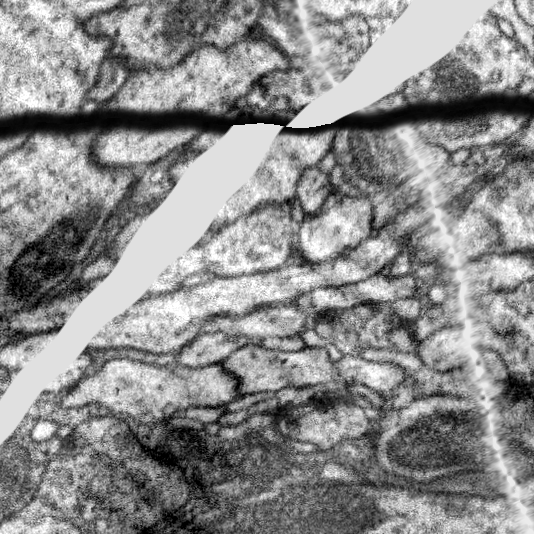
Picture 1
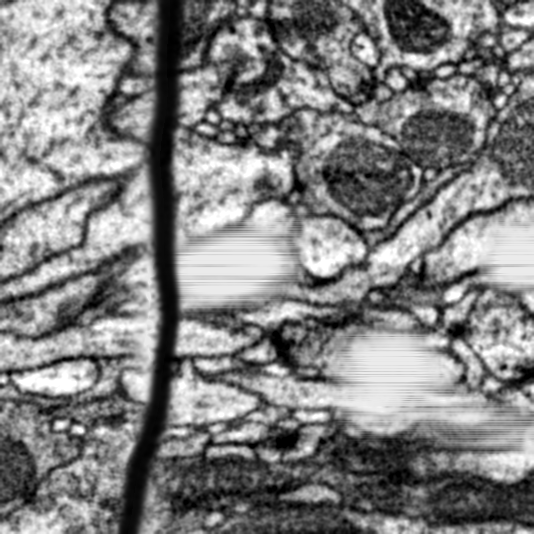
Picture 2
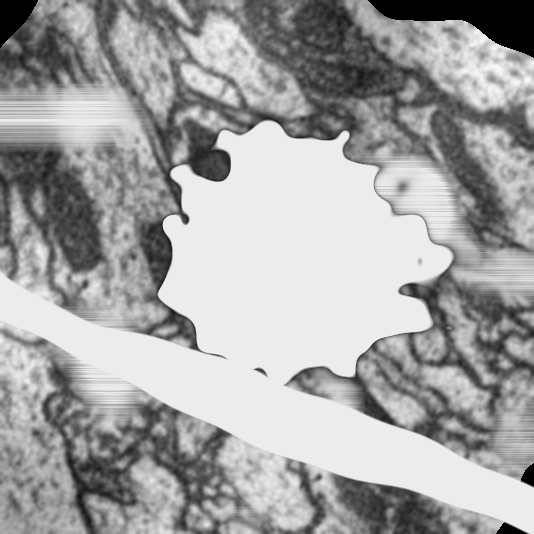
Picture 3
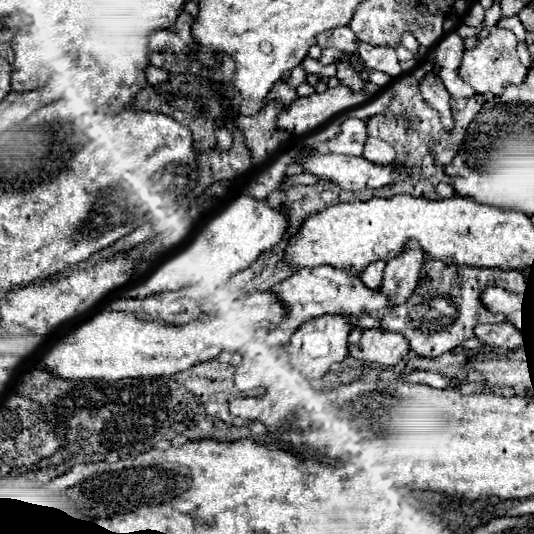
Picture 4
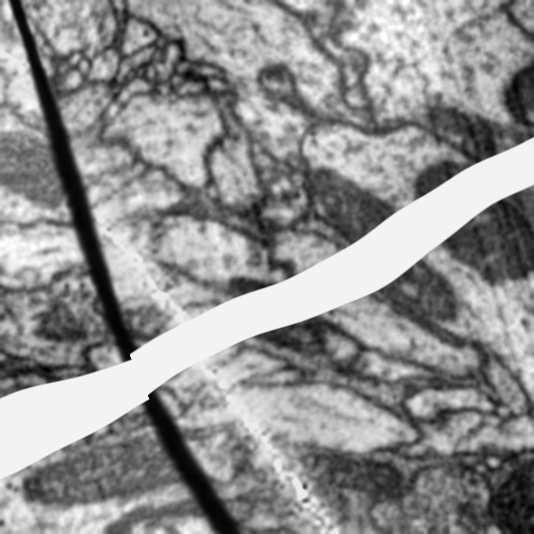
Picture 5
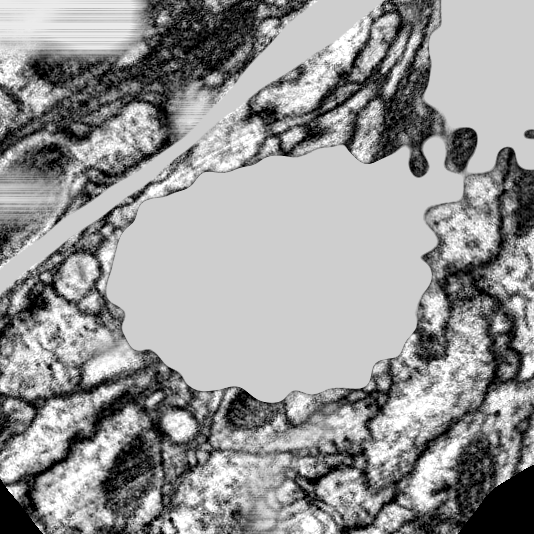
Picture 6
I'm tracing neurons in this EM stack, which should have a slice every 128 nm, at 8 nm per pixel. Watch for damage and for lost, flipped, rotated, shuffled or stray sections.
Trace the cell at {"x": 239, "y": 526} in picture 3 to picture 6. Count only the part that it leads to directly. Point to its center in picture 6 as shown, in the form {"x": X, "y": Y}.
{"x": 287, "y": 492}

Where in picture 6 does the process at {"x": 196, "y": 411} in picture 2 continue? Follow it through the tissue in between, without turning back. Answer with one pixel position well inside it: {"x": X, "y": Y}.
{"x": 325, "y": 62}

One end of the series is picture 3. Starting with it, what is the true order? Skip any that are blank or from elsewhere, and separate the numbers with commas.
3, 4, 5, 6, 1, 2

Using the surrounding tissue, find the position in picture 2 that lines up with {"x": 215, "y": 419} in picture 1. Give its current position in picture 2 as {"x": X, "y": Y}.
{"x": 182, "y": 439}

